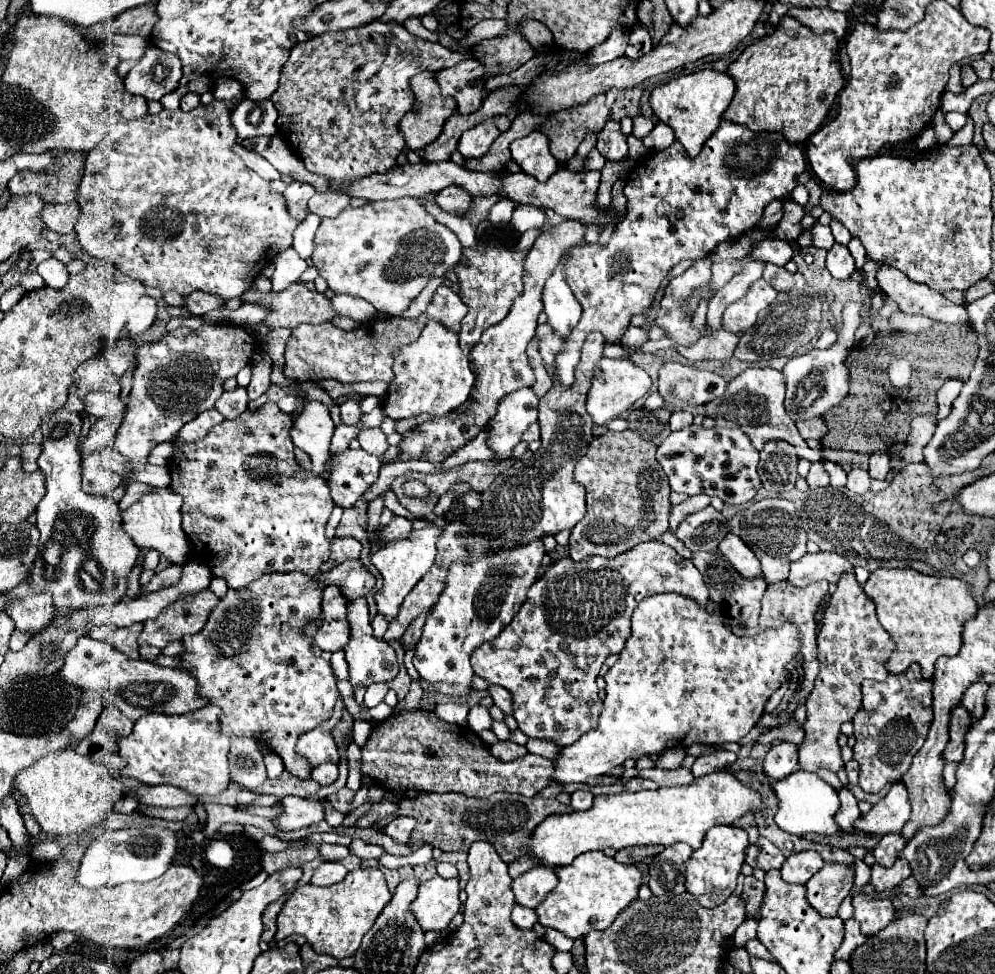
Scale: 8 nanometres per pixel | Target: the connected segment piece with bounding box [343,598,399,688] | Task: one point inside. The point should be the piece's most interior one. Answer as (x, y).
(371, 659)

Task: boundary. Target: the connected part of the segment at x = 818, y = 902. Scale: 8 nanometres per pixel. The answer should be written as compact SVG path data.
M825 864L805 886L807 902L823 916L837 916L837 908L851 894L855 870L849 864Z

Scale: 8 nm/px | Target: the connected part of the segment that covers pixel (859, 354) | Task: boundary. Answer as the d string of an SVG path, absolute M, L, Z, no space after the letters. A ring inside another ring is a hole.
M936 322L933 328L919 334L907 332L891 332L887 336L875 336L869 346L855 346L847 356L847 368L851 372L851 388L843 402L827 410L823 416L827 424L827 434L821 438L825 448L841 448L841 450L857 450L857 452L873 452L875 436L895 444L905 440L909 434L909 424L919 414L929 414L937 410L935 392L941 388L945 380L963 378L963 372L969 372L967 364L977 358L977 334L967 324L944 324Z

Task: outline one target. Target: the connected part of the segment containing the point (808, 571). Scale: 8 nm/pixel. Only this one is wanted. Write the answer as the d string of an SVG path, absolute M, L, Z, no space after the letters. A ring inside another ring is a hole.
M835 552L805 554L801 560L791 564L791 574L787 580L795 586L807 586L815 580L827 580L835 584L839 576L851 568L853 566L849 564L849 560Z

